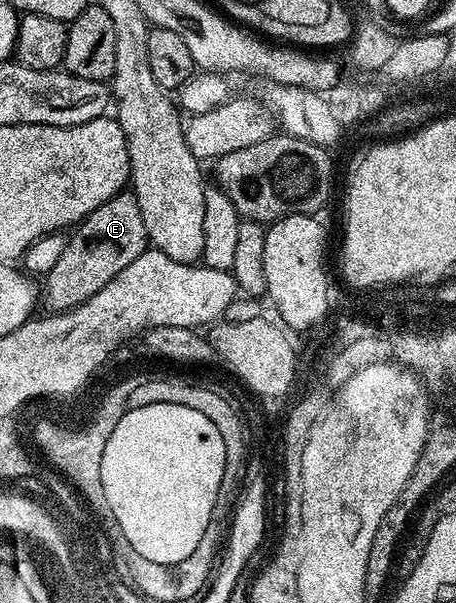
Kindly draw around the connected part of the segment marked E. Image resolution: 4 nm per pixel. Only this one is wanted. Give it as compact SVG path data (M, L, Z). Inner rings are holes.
M132 192L116 194L111 200L99 204L65 238L65 247L59 260L43 278L43 306L49 312L70 310L95 296L99 288L111 284L131 260L135 260L150 245L143 216L139 212L137 197Z

